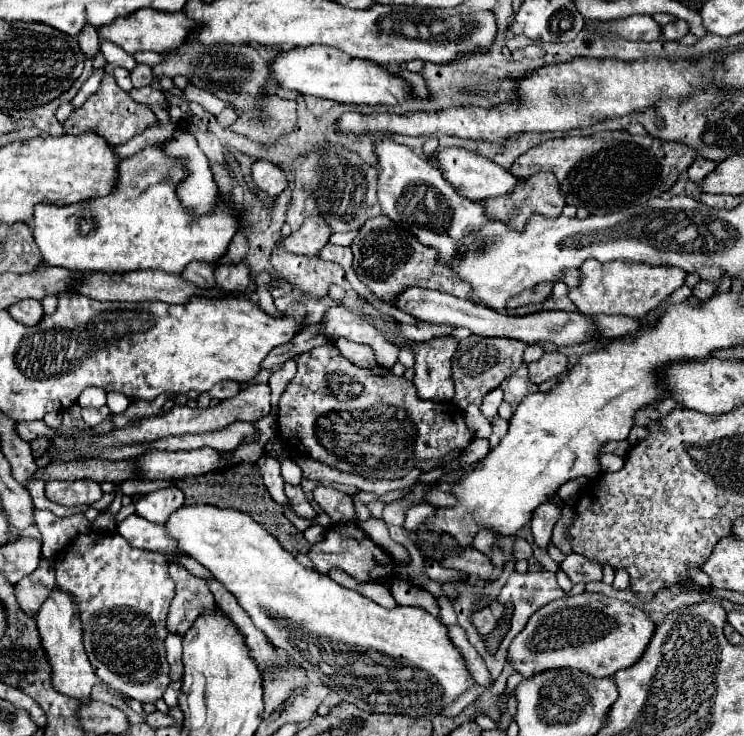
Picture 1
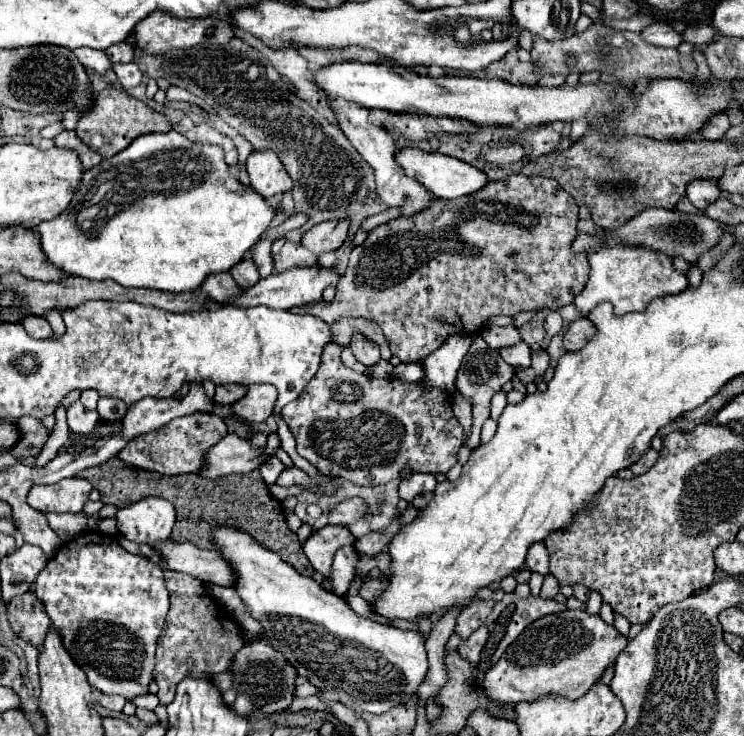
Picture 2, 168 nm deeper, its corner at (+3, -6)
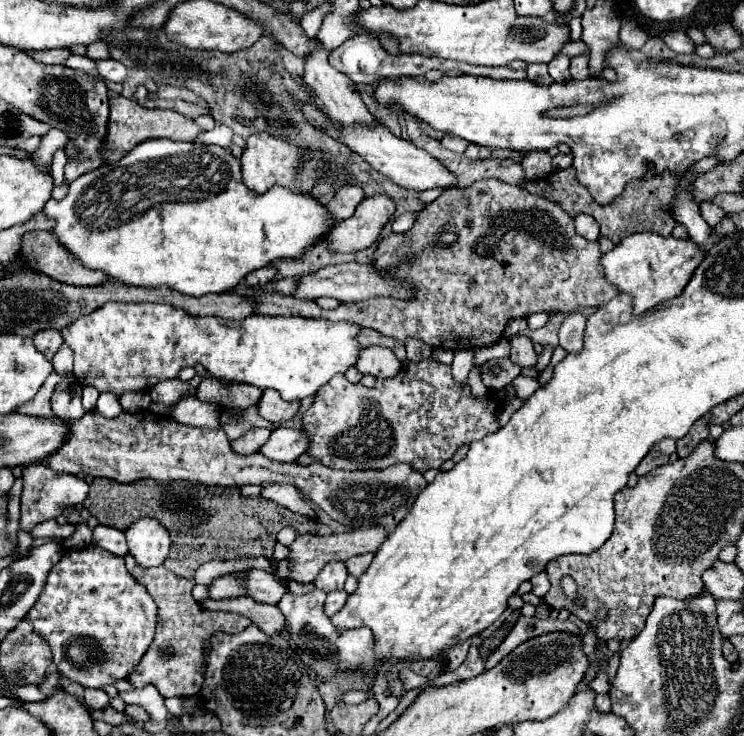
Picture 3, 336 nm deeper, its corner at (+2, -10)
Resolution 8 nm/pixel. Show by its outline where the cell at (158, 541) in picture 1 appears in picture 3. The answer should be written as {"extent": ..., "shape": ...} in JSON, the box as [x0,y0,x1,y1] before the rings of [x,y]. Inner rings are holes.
{"extent":[247,569,289,605],"shape":[[[257,569],[247,571],[247,589],[249,589],[249,595],[255,601],[259,601],[259,603],[277,605],[281,601],[281,597],[289,591],[287,585],[283,585],[281,581],[283,579],[273,575],[273,573],[257,571]]]}

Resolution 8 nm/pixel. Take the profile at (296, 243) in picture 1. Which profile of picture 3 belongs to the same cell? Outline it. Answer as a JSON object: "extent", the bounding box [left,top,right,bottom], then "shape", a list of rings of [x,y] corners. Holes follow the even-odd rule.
{"extent":[323,195,395,253],"shape":[[[387,195],[365,197],[357,205],[353,217],[339,221],[323,241],[331,247],[331,251],[337,253],[363,251],[379,239],[383,227],[391,221],[395,209],[395,201]]]}

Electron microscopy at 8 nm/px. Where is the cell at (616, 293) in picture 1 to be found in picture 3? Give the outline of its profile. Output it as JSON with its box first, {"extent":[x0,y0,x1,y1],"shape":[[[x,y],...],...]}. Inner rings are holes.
{"extent":[601,233,705,315],"shape":[[[635,233],[623,239],[613,251],[605,253],[601,265],[605,267],[605,277],[617,287],[617,291],[627,291],[633,297],[633,313],[641,315],[655,305],[679,297],[679,293],[689,283],[693,271],[703,261],[705,251],[695,245],[689,237],[675,239],[657,233]]]}

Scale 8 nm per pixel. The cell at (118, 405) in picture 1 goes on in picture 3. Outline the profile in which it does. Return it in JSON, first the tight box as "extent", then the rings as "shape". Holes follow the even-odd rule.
{"extent":[97,393,123,417],"shape":[[[101,393],[101,395],[99,395],[99,401],[97,401],[97,411],[99,411],[103,417],[115,417],[115,415],[119,415],[123,409],[121,409],[119,397],[117,397],[115,393]]]}

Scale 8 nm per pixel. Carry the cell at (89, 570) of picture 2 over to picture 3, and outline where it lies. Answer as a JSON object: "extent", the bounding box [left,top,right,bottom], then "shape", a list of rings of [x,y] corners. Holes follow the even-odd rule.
{"extent":[29,545,157,689],"shape":[[[89,545],[81,551],[67,551],[63,559],[51,569],[39,603],[29,611],[29,621],[33,625],[33,631],[41,635],[51,647],[53,663],[63,677],[73,679],[83,687],[101,689],[103,685],[111,685],[117,679],[127,679],[135,663],[139,663],[143,651],[147,651],[155,635],[157,607],[155,601],[147,597],[147,591],[143,591],[143,587],[131,579],[123,557]]]}

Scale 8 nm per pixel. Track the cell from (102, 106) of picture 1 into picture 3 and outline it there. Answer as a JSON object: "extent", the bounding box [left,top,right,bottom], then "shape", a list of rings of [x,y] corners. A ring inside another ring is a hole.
{"extent":[103,95,201,163],"shape":[[[121,95],[111,99],[111,117],[109,117],[109,135],[103,149],[105,161],[113,163],[123,159],[135,145],[153,139],[153,137],[165,137],[165,139],[177,139],[177,141],[195,141],[201,129],[193,119],[183,117],[181,113],[169,111],[169,109],[145,109],[137,101],[125,99]]]}

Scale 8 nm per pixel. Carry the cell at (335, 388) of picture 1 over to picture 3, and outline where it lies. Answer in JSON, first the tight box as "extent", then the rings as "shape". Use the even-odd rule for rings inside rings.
{"extent":[303,359,501,473],"shape":[[[405,359],[401,371],[393,379],[379,379],[373,389],[367,389],[361,383],[349,383],[345,375],[335,375],[335,379],[317,391],[315,403],[303,415],[303,429],[311,435],[311,447],[307,453],[333,469],[383,469],[395,463],[407,463],[425,473],[427,469],[439,469],[441,463],[451,459],[461,445],[469,445],[497,431],[499,405],[501,399],[495,393],[475,399],[469,385],[459,385],[451,375],[451,367],[435,359],[423,359],[421,363]]]}

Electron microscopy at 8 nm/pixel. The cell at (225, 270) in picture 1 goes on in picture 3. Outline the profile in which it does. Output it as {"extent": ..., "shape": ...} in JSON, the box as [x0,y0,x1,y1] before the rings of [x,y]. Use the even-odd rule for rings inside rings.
{"extent":[245,267,277,289],"shape":[[[261,267],[257,271],[251,271],[251,275],[247,275],[245,283],[253,289],[263,289],[269,281],[273,281],[277,275],[277,269],[275,267]]]}

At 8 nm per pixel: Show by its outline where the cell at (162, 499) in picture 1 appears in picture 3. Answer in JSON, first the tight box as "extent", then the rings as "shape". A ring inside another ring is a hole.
{"extent":[125,519,169,569],"shape":[[[141,519],[139,523],[133,523],[125,531],[125,537],[129,553],[143,569],[161,565],[169,555],[169,535],[163,527],[159,527],[159,523],[155,523],[155,519]]]}

